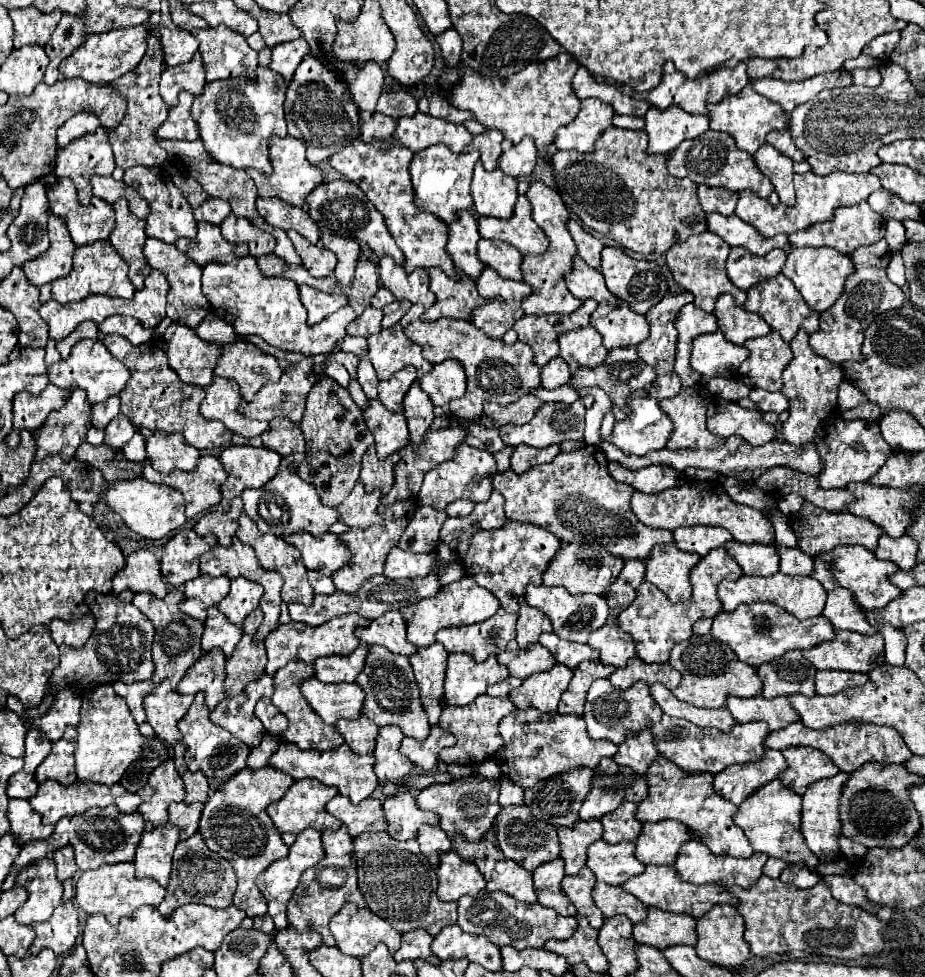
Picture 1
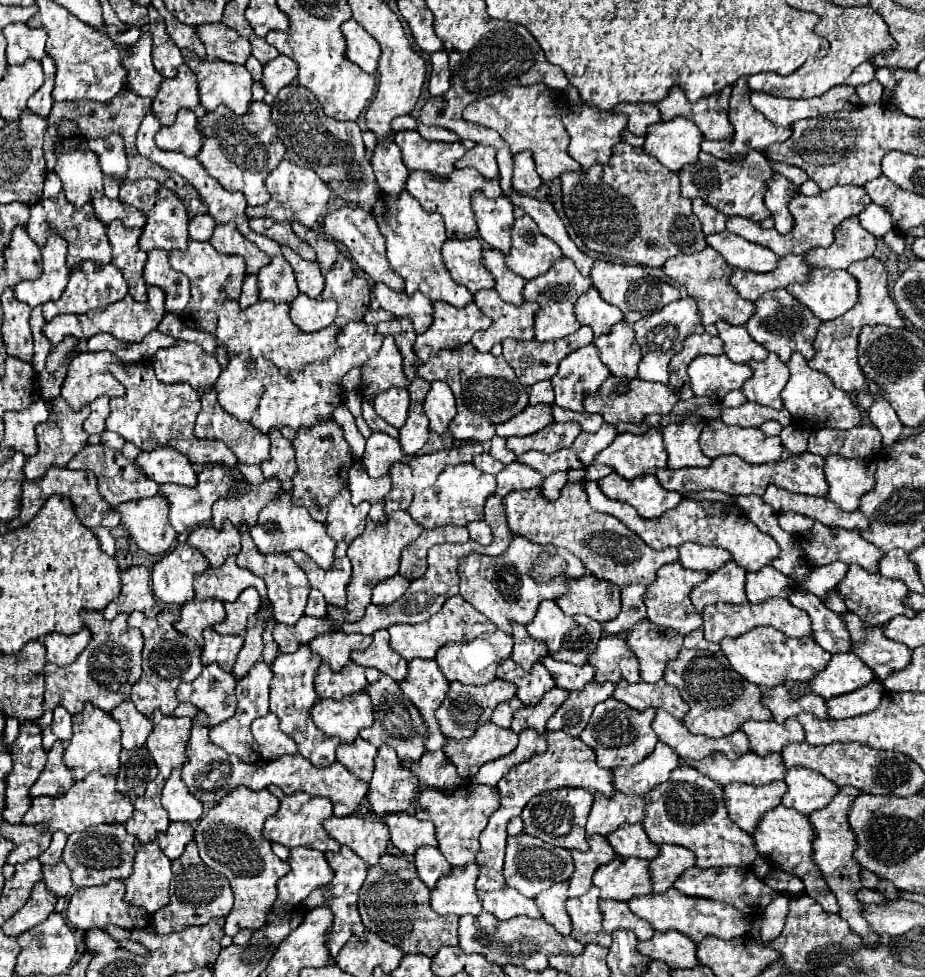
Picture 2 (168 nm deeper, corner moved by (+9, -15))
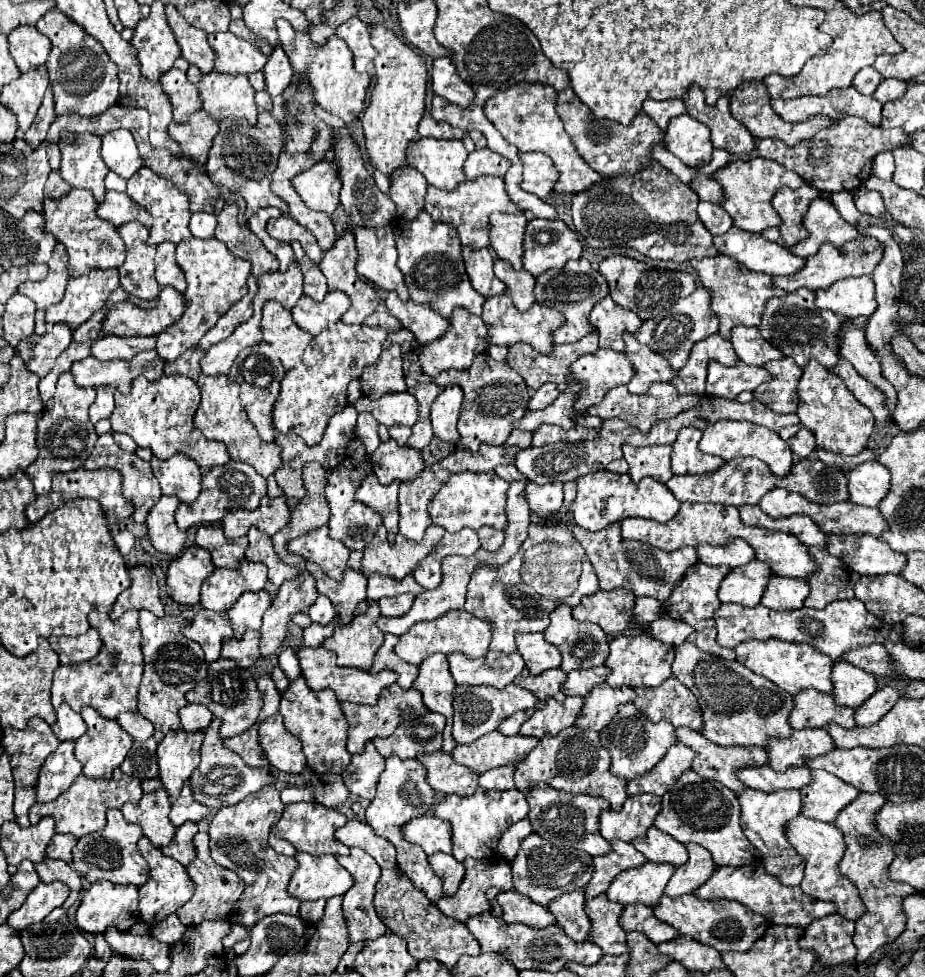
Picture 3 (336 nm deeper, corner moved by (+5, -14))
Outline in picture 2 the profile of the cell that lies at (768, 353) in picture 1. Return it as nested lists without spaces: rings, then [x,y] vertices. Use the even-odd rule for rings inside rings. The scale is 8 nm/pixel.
[[[770,353],[764,361],[748,361],[752,369],[752,377],[744,383],[742,391],[748,401],[758,405],[768,405],[774,409],[782,409],[780,391],[788,383],[788,367],[778,359],[776,353]]]

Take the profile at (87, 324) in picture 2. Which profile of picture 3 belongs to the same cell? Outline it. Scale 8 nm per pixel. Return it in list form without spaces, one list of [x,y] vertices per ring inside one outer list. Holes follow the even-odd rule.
[[[164,286],[158,296],[156,308],[142,310],[130,302],[120,302],[108,312],[102,330],[106,334],[116,334],[122,338],[158,336],[168,326],[178,322],[184,310],[184,296],[178,290],[172,290],[172,286]]]

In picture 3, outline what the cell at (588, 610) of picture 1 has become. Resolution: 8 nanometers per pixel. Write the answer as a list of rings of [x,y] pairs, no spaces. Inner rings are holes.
[[[560,604],[550,614],[550,626],[544,632],[544,638],[554,644],[562,654],[562,670],[568,674],[572,670],[588,670],[596,666],[604,666],[608,658],[608,636],[606,632],[592,622],[578,622],[572,618],[572,608],[566,604]]]

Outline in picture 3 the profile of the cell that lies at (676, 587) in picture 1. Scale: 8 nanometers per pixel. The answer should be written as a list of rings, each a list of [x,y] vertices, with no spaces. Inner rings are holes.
[[[698,562],[696,566],[690,566],[682,578],[682,582],[674,588],[672,596],[662,604],[662,614],[688,622],[694,630],[704,630],[704,628],[712,628],[714,626],[714,610],[720,608],[720,600],[718,600],[718,588],[722,578],[726,578],[730,574],[732,568],[728,566],[706,566],[702,562]]]

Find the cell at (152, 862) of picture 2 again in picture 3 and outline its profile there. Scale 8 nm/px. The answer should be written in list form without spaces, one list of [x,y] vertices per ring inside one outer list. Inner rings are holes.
[[[140,838],[138,842],[138,850],[142,852],[144,860],[150,866],[150,878],[144,886],[140,886],[140,916],[144,922],[148,922],[150,926],[166,920],[170,914],[174,914],[180,906],[184,906],[192,894],[194,894],[194,882],[186,872],[186,866],[164,856],[158,848],[154,848],[150,844],[148,838]]]

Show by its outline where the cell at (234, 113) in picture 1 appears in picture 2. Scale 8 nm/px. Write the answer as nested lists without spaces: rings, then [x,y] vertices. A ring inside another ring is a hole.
[[[252,101],[248,113],[234,115],[228,107],[198,117],[198,131],[202,133],[202,149],[198,161],[224,189],[240,191],[246,195],[248,205],[264,205],[270,199],[264,187],[266,175],[284,159],[284,145],[278,139],[278,129],[270,119],[270,103]]]

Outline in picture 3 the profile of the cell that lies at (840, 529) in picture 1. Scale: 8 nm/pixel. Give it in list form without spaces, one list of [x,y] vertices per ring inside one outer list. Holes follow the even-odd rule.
[[[828,536],[828,552],[840,558],[860,576],[866,574],[900,574],[906,562],[906,554],[894,552],[886,542],[864,536]]]

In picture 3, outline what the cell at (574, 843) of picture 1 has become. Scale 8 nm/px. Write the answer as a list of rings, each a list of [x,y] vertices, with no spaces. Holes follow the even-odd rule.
[[[612,842],[612,850],[608,854],[594,858],[594,876],[586,888],[586,898],[588,900],[596,898],[598,894],[608,890],[608,886],[612,884],[612,878],[616,878],[616,874],[630,870],[630,868],[640,868],[646,862],[648,860],[644,858],[644,854],[640,854],[632,844]]]

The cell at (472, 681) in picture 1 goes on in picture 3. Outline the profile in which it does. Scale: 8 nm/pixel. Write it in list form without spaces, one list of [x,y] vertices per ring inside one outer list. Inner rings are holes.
[[[508,684],[502,690],[492,688],[492,686],[456,686],[452,736],[458,744],[472,744],[480,736],[494,732],[500,726],[500,722],[506,720],[508,716],[512,716],[520,710],[536,708],[538,704],[540,704],[540,700],[532,692],[528,692],[516,684]]]

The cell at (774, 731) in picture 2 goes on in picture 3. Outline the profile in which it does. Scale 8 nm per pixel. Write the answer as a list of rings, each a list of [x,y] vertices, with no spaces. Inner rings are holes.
[[[804,728],[794,730],[788,738],[772,738],[768,744],[770,768],[774,770],[788,770],[788,768],[802,768],[806,766],[808,758],[816,758],[834,750],[834,742],[828,738],[824,728]]]

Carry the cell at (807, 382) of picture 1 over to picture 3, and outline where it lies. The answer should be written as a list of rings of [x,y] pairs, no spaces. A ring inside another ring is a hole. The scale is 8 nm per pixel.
[[[810,360],[798,382],[798,396],[800,396],[798,404],[800,424],[816,436],[818,448],[848,456],[860,454],[866,448],[874,428],[874,416],[850,394],[850,390],[844,386],[844,382],[840,382],[840,378],[834,372],[824,368],[820,362]]]

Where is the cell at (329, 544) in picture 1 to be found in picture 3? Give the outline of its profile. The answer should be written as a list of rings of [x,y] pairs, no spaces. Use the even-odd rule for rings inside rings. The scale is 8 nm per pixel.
[[[306,562],[306,570],[316,576],[318,592],[330,598],[340,622],[350,624],[354,620],[354,608],[366,600],[366,576],[356,570],[346,570],[344,578],[336,582],[324,576],[322,570],[318,570],[318,566],[312,562]]]

